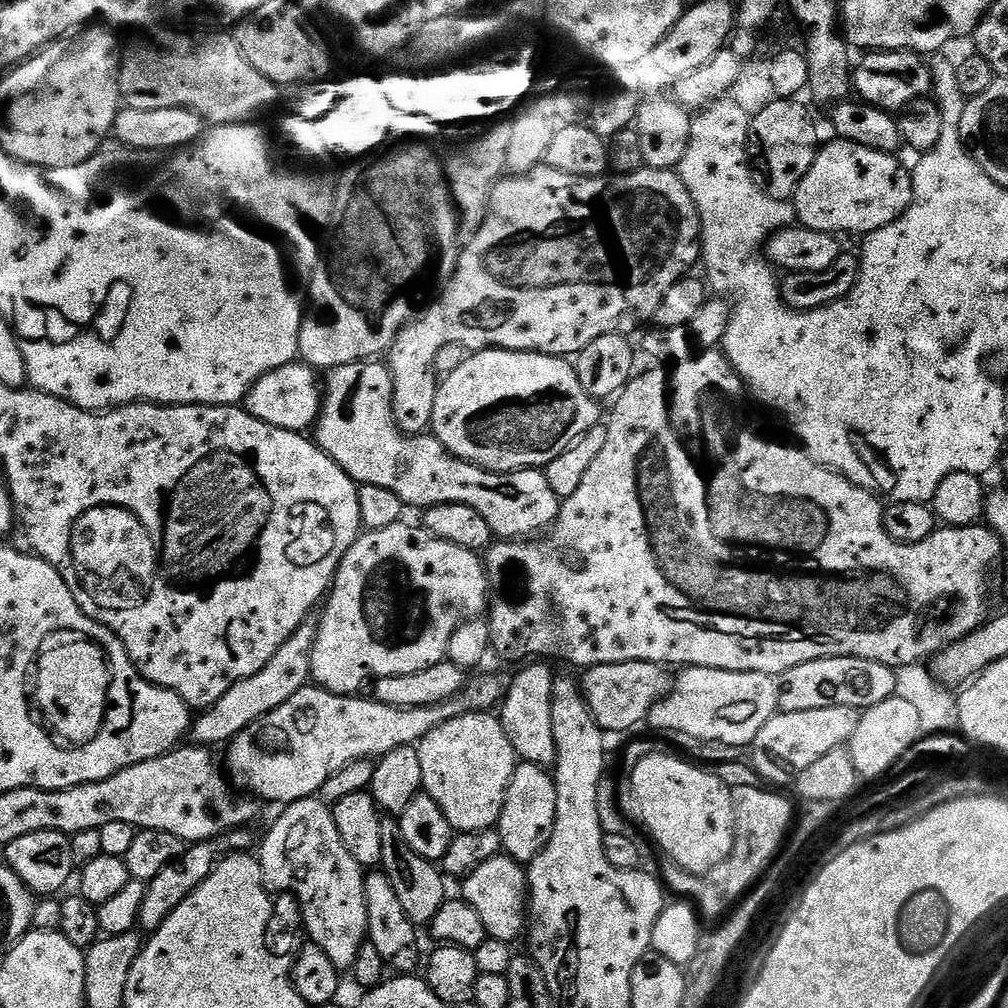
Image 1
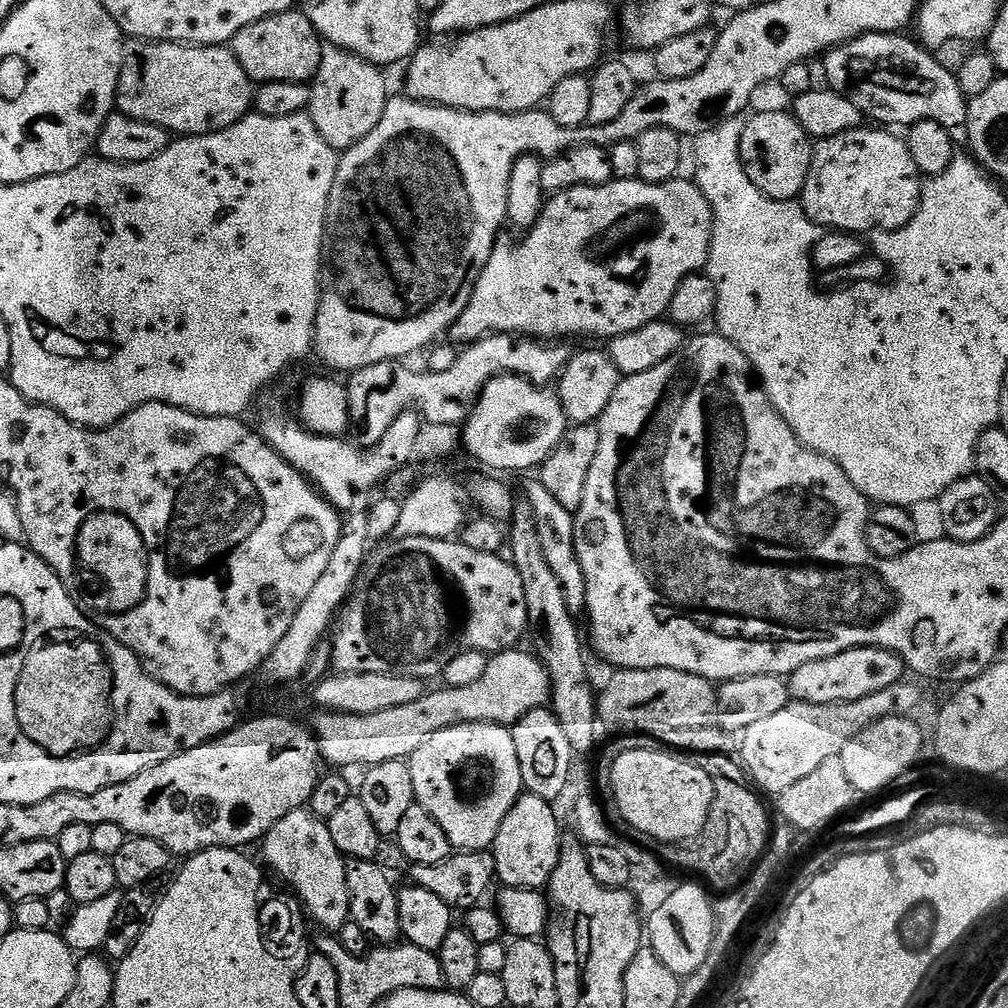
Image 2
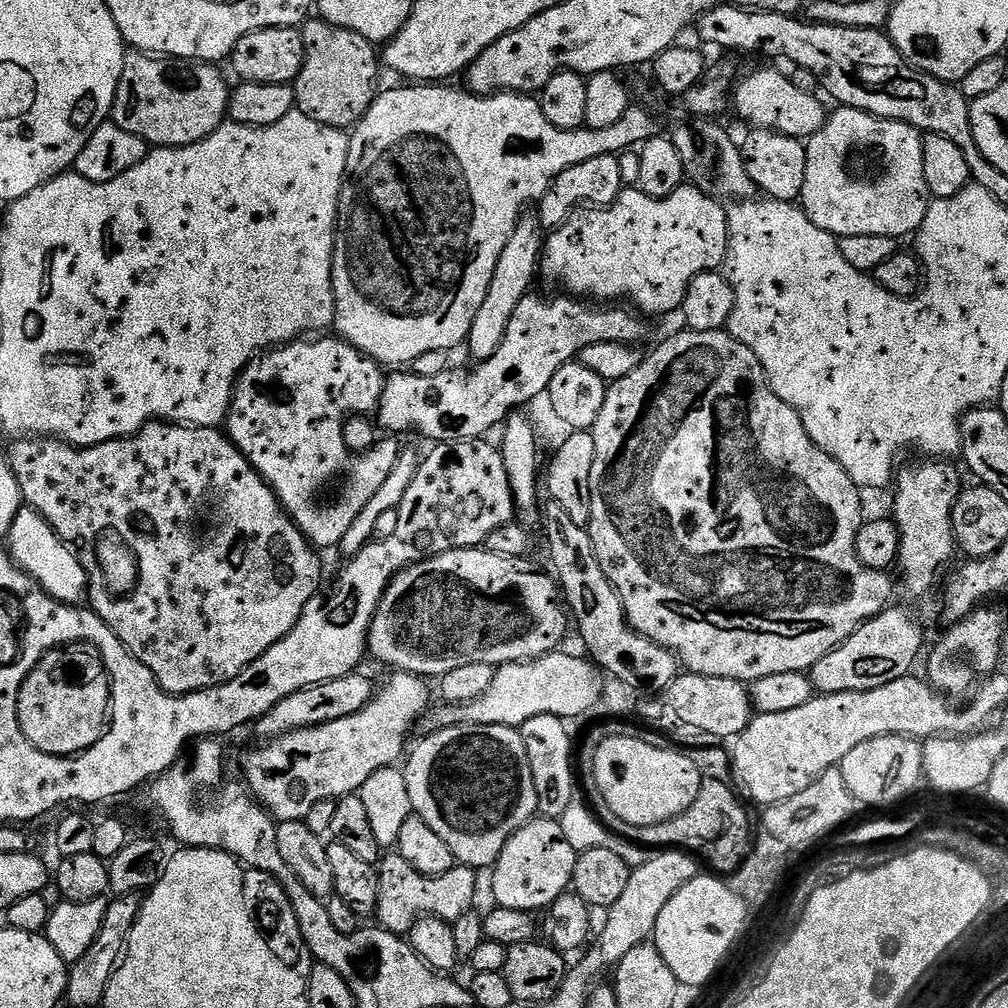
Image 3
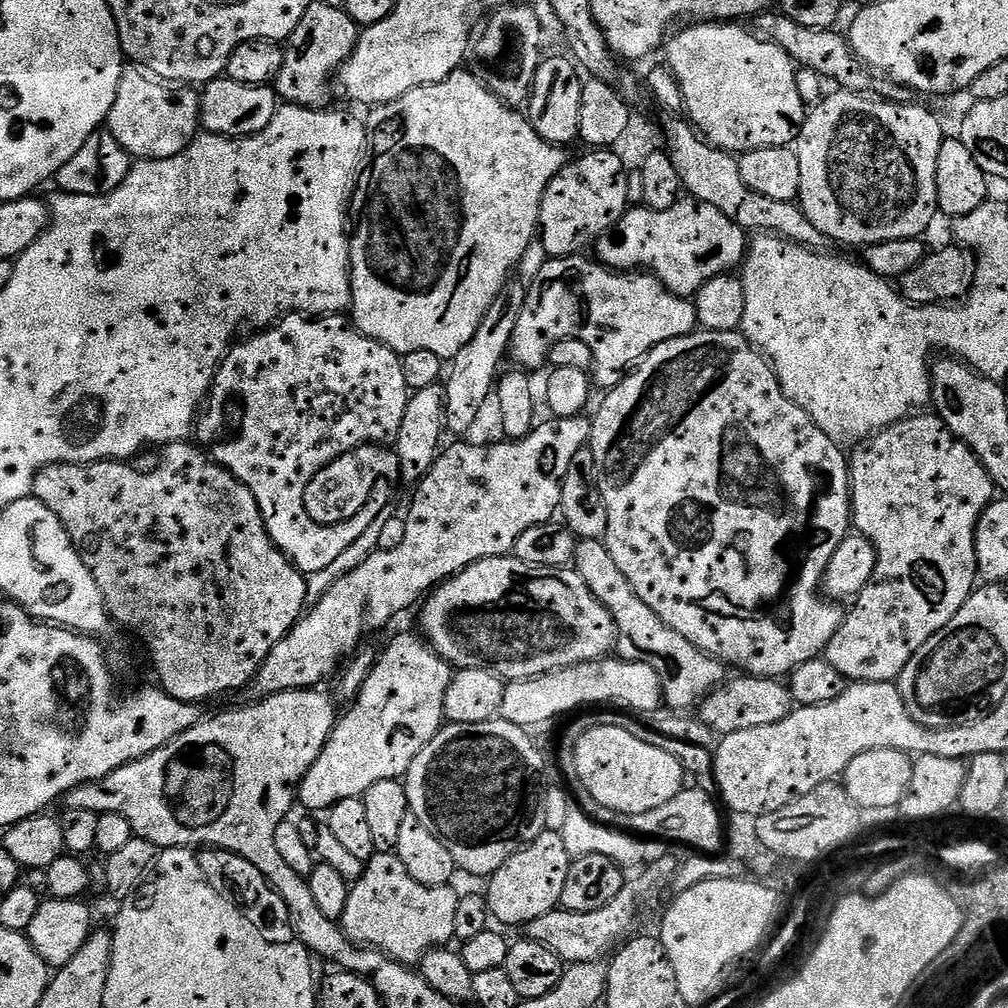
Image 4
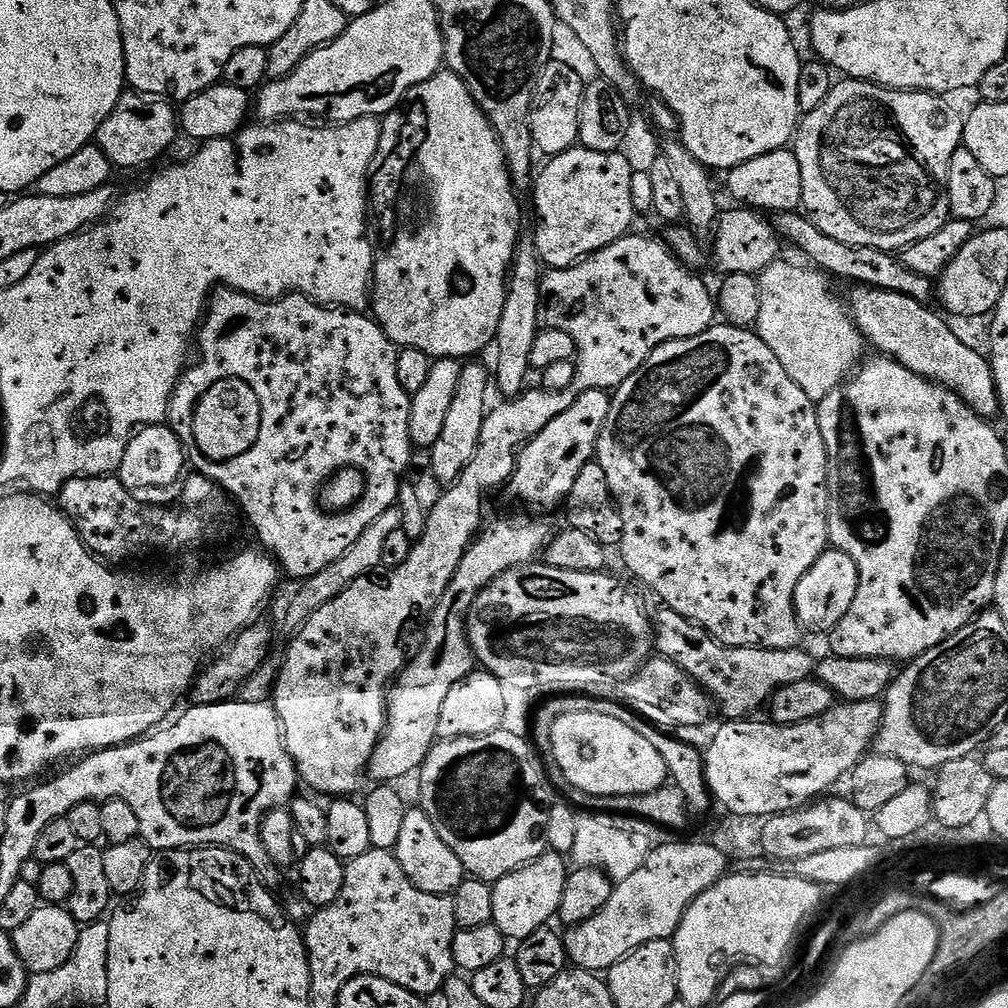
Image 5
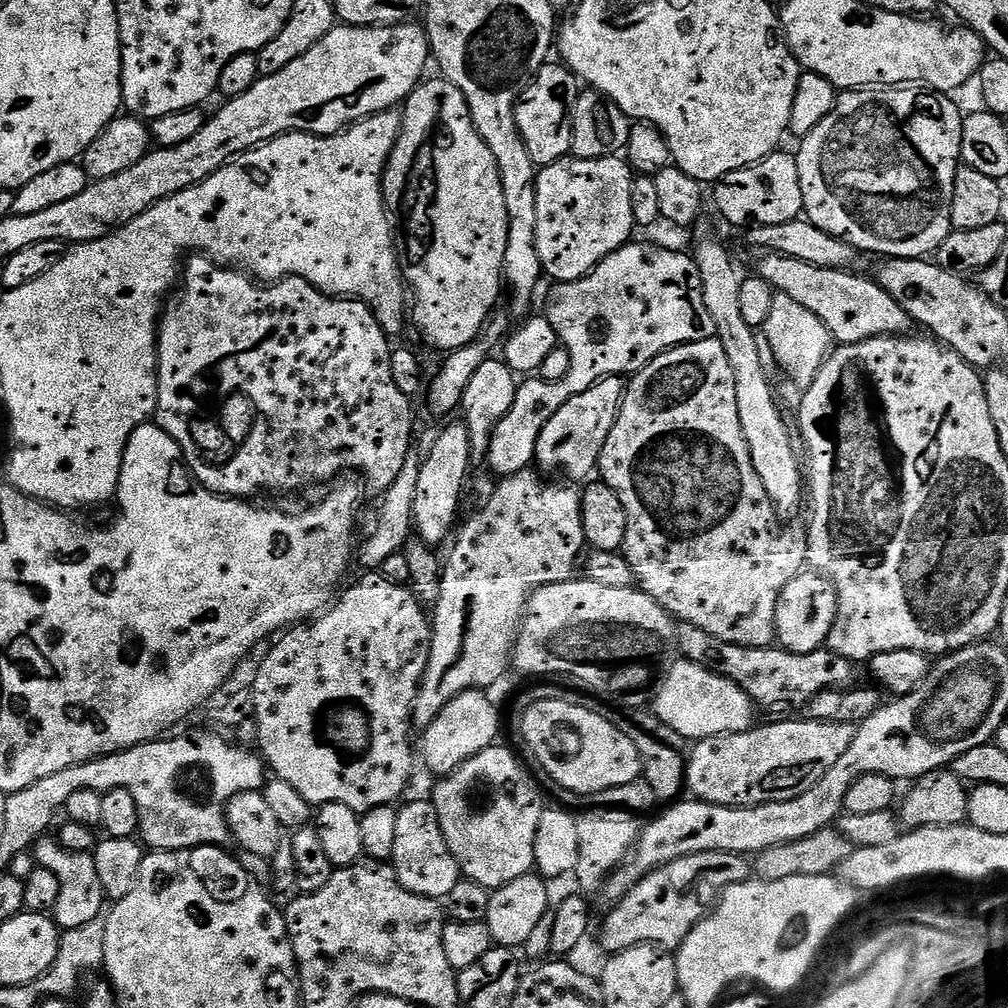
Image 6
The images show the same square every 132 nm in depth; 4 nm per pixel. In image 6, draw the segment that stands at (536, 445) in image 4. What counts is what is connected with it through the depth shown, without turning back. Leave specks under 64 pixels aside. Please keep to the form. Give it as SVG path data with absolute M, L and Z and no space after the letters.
M608 376L590 386L590 390L578 394L578 398L570 398L570 402L566 402L566 406L562 406L562 410L558 410L550 422L546 422L538 438L535 463L539 471L544 474L561 472L562 475L569 476L564 478L572 482L583 481L588 478L583 476L588 476L591 472L593 475L600 463L602 446L606 446L606 438L618 418L625 387L625 381L621 377Z

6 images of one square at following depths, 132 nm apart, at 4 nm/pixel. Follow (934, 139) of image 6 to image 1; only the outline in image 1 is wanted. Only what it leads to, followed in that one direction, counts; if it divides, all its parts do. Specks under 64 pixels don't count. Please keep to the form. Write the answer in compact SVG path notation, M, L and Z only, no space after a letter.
M833 139L833 144L828 144L819 149L814 158L814 166L802 178L794 197L796 220L810 230L822 230L833 234L840 232L860 232L867 234L890 226L912 204L912 177L909 169L903 168L896 161L897 157L890 152L870 150L866 146L858 146L849 140Z

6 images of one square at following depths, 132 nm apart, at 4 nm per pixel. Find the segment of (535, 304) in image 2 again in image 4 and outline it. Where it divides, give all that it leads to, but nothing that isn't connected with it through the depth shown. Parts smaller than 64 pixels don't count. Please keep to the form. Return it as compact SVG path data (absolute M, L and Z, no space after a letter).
M681 198L677 204L670 206L670 210L655 212L653 208L643 206L629 207L611 232L595 241L594 249L596 248L595 255L599 263L604 267L618 272L643 270L645 273L657 276L675 296L692 298L710 278L723 276L739 269L746 259L749 243L745 229L732 224L730 218L722 214L722 210L714 210L714 206L701 200Z

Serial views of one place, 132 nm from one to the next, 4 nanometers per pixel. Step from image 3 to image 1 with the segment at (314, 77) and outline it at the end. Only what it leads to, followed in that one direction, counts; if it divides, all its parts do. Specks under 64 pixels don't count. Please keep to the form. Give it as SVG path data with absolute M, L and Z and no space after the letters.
M375 75L348 76L339 81L336 105L330 114L311 124L310 132L322 151L341 156L344 162L355 162L375 154L388 141L393 123L394 113L382 95L379 79Z

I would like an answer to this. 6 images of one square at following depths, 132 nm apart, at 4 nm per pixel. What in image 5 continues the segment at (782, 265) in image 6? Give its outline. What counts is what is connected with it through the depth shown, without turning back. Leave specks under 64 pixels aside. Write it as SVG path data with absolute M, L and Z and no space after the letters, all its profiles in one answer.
M861 287L852 296L850 303L850 315L856 324L856 329L864 337L869 345L877 348L877 353L885 357L896 360L898 363L906 366L914 374L932 381L934 384L940 384L946 390L950 390L970 408L974 414L985 418L992 418L1000 411L1000 399L996 394L994 386L992 365L983 351L979 352L976 348L971 348L950 325L939 311L931 312L928 304L919 304L914 298L906 294L898 294L890 290L881 288Z

